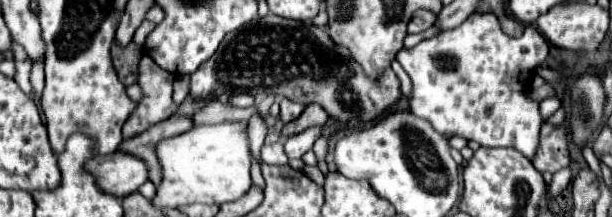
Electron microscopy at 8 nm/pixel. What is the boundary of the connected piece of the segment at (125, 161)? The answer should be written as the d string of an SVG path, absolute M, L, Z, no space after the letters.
M116 151L112 155L96 155L90 161L90 171L98 175L98 183L112 195L126 197L138 191L148 181L148 165L130 153Z

